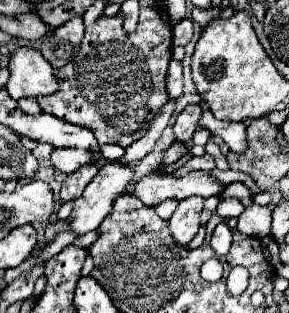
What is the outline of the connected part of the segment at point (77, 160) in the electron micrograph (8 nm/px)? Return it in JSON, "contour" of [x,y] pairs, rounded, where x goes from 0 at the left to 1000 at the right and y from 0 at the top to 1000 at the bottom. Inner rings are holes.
{"contour":[[[180,476],[173,514],[187,527],[187,540],[221,546],[221,553],[249,553],[270,534],[311,521],[311,495],[298,482],[270,482],[270,476]]]}

